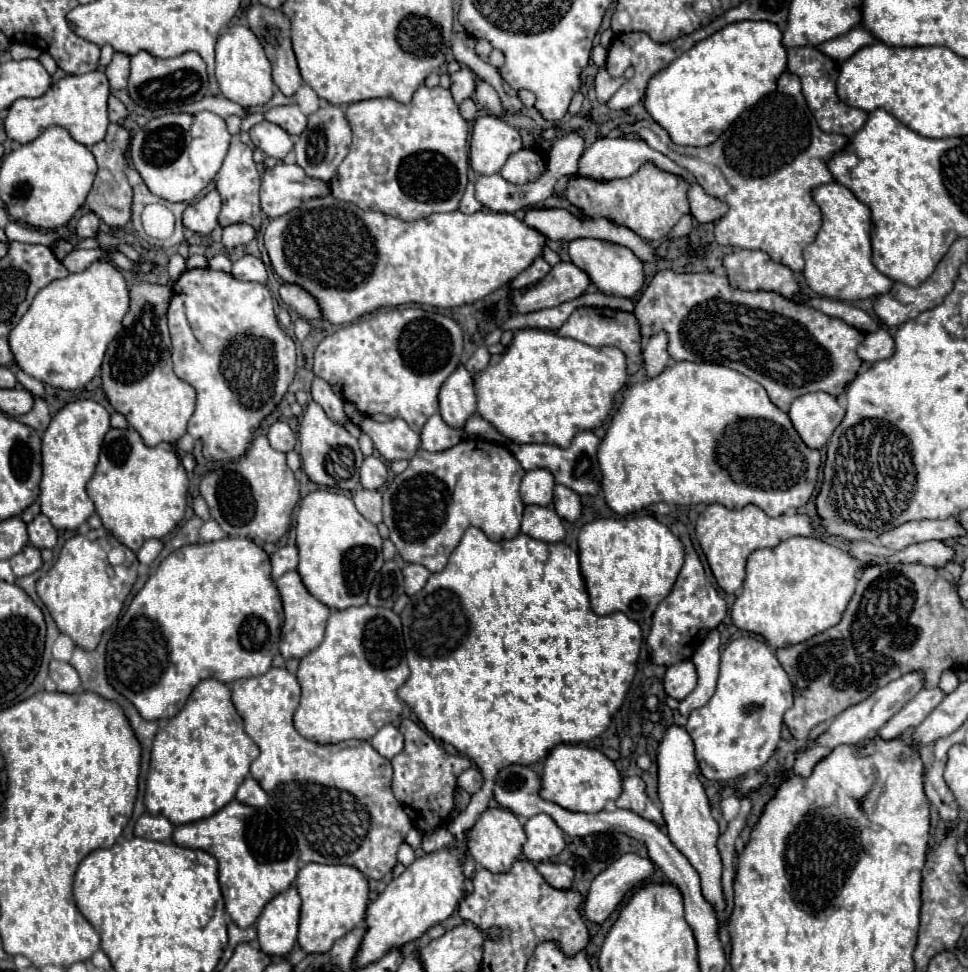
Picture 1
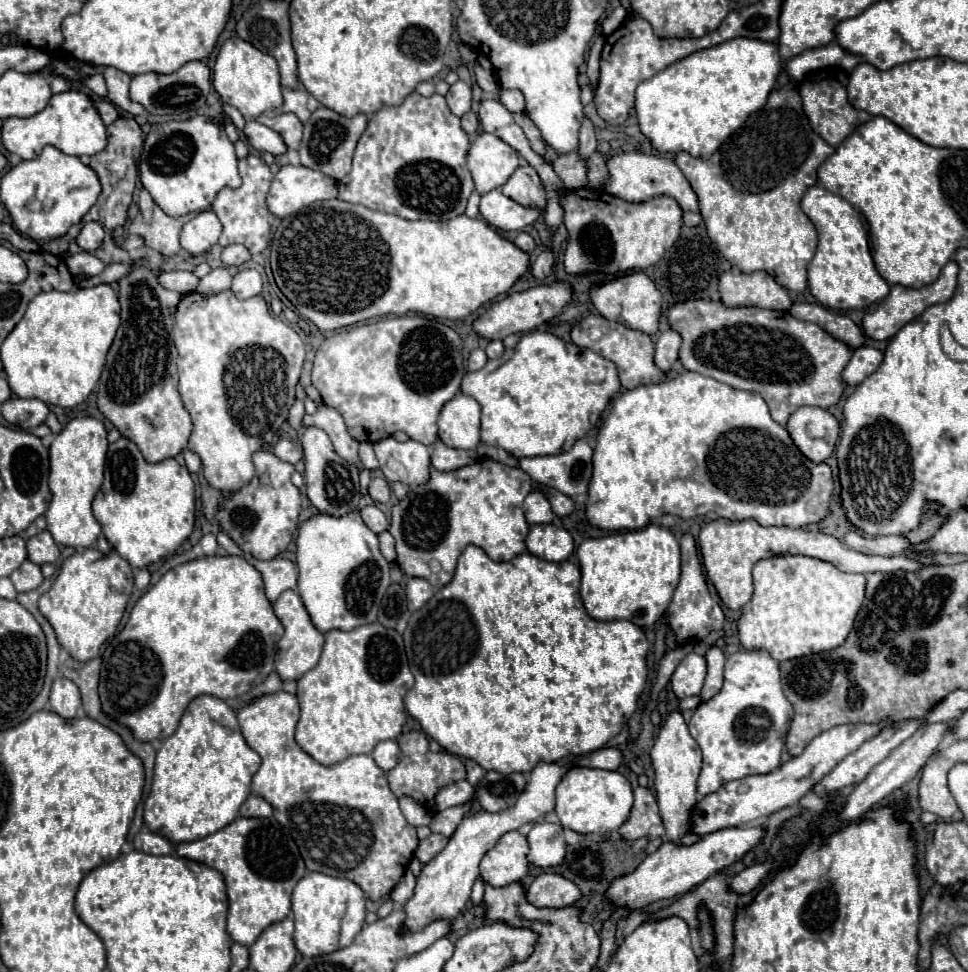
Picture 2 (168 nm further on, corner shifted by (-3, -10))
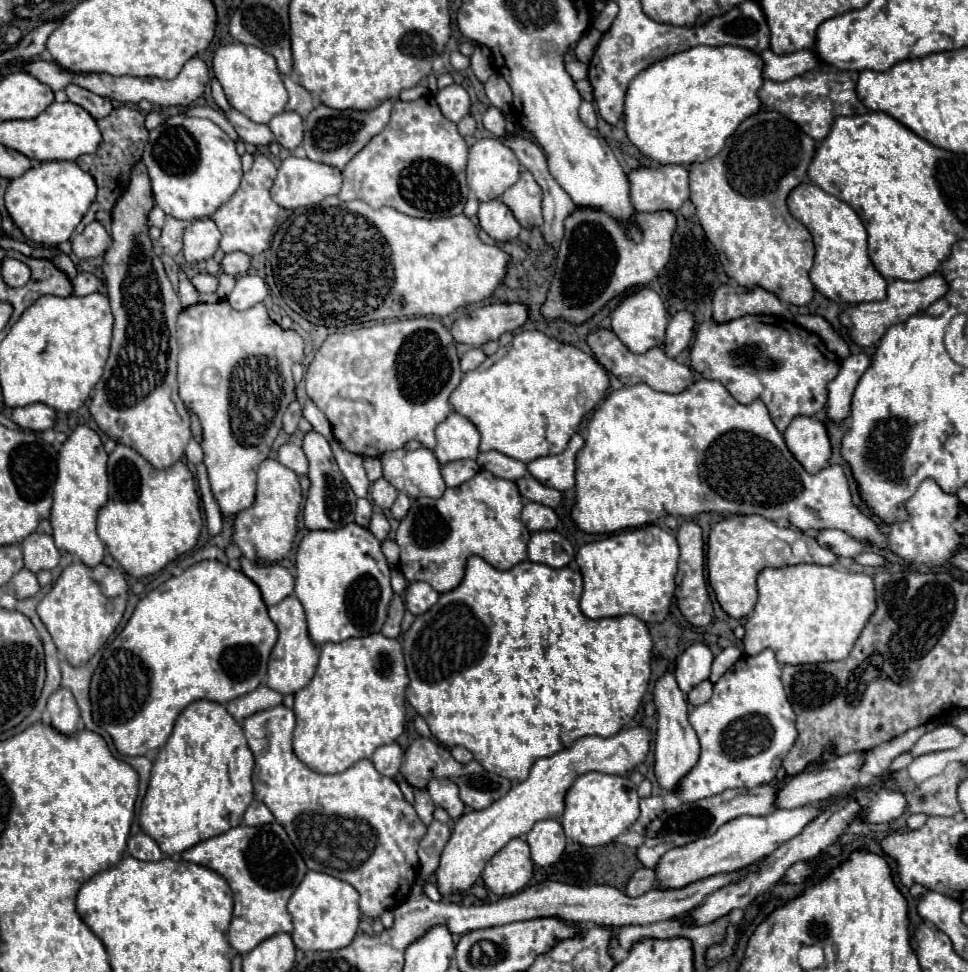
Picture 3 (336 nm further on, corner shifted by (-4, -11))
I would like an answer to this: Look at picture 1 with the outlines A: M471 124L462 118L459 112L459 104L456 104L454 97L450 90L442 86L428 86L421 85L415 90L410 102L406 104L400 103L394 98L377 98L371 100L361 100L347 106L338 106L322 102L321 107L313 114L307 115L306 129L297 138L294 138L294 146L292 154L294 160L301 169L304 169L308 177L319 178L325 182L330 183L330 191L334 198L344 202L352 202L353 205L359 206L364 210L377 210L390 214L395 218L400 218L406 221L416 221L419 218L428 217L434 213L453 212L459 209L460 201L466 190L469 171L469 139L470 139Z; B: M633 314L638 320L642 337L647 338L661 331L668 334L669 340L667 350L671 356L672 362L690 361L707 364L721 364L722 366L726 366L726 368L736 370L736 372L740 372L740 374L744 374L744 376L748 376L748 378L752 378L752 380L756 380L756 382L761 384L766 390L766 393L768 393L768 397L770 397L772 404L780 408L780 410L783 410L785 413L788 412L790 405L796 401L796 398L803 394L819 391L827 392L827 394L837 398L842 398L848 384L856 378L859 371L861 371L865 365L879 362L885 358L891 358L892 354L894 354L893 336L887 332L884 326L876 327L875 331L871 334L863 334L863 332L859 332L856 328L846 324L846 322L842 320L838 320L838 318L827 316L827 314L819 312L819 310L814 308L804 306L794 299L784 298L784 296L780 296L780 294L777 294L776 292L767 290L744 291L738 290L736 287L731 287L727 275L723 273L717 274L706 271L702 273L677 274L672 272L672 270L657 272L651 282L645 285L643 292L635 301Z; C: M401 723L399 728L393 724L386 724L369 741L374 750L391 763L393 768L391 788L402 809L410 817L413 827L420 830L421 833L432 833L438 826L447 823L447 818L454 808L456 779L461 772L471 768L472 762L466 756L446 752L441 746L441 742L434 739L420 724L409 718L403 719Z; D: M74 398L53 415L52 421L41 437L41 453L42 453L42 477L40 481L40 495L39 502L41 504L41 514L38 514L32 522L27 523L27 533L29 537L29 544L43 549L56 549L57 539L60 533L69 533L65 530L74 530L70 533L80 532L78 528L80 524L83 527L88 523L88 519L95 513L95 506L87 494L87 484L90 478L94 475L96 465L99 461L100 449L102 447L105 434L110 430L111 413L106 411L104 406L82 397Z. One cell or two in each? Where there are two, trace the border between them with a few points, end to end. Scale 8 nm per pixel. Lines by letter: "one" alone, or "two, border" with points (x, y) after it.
A: two, border (344, 106), (345, 117), (351, 129), (352, 137), (347, 154), (329, 181)
B: two, border (865, 334), (855, 348), (855, 354), (864, 365)
C: two, border (399, 728), (403, 738), (403, 747), (389, 761)
D: two, border (41, 513), (49, 522), (60, 532)

